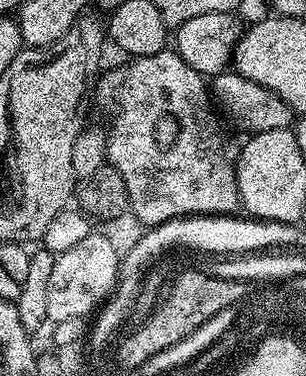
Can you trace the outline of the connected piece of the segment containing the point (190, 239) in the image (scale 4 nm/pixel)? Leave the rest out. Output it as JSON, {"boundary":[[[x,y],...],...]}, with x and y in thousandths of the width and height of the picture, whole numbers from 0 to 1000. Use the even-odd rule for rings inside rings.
{"boundary":[[[742,572],[578,577],[539,593],[520,593],[513,604],[487,604],[467,617],[474,625],[431,660],[415,660],[418,710],[444,710],[444,721],[454,721],[454,713],[471,707],[471,699],[484,699],[497,681],[526,686],[546,657],[598,662],[614,646],[631,646],[634,657],[850,657],[850,646],[941,636],[941,614],[928,614],[928,593],[840,588],[824,577],[771,580]]]}

